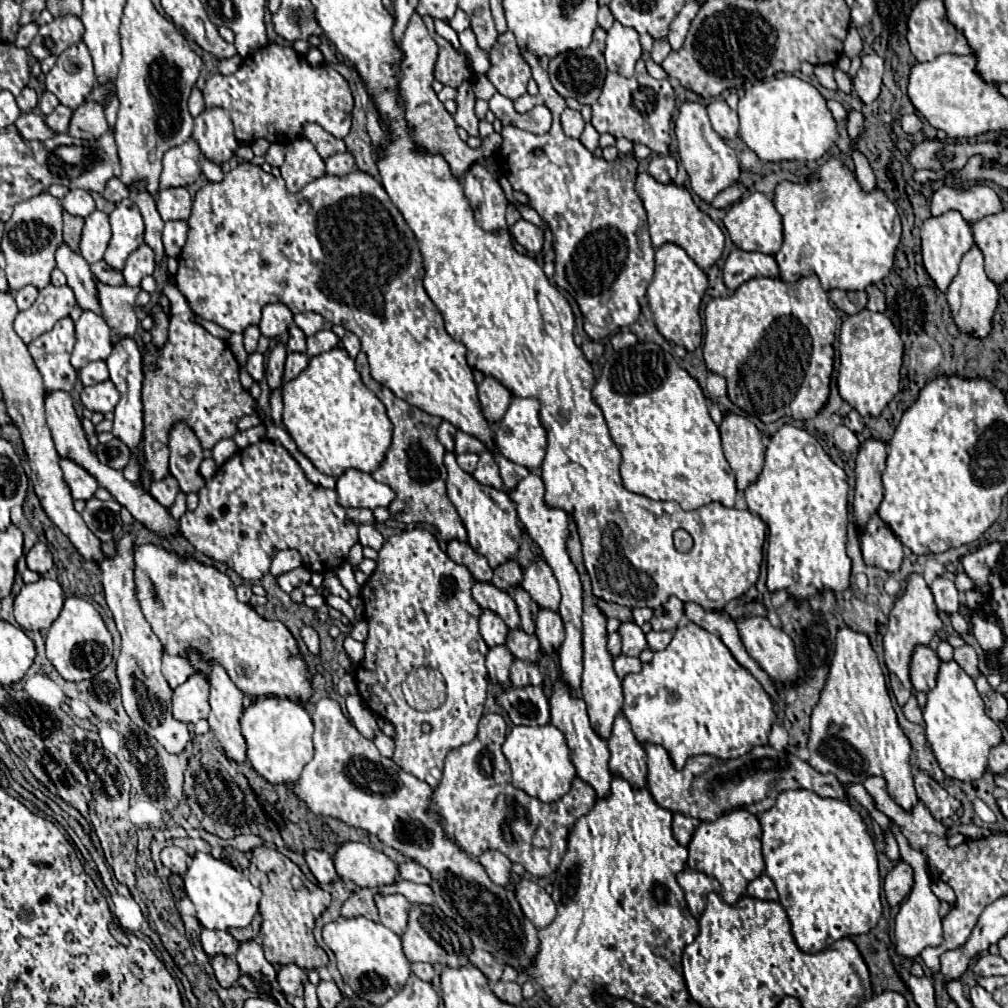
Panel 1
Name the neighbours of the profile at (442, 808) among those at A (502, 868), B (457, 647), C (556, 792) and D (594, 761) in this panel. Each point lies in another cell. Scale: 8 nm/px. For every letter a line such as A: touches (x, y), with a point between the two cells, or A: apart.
A: touches (499, 852)
B: touches (458, 746)
C: touches (523, 790)
D: touches (588, 784)

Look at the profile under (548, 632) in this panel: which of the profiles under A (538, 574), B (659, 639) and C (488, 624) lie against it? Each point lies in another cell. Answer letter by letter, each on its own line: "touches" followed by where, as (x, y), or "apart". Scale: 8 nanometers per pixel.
A: touches (549, 609)
B: apart
C: apart

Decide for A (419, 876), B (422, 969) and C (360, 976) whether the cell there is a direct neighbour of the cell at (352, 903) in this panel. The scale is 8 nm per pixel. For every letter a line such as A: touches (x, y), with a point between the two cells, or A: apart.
A: apart
B: apart
C: touches (361, 916)

